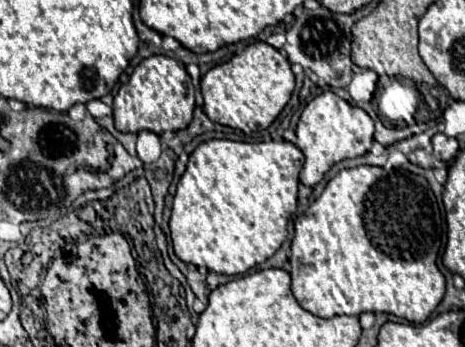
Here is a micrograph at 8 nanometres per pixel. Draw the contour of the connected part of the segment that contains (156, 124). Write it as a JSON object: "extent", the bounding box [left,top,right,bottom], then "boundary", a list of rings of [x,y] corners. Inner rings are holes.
{"extent":[113,55,195,135],"boundary":[[[153,55],[137,65],[133,75],[125,85],[121,85],[115,103],[113,103],[113,119],[115,129],[121,133],[139,133],[153,131],[161,135],[163,131],[181,131],[187,129],[193,119],[195,109],[195,87],[191,83],[185,65],[165,57]]]}

